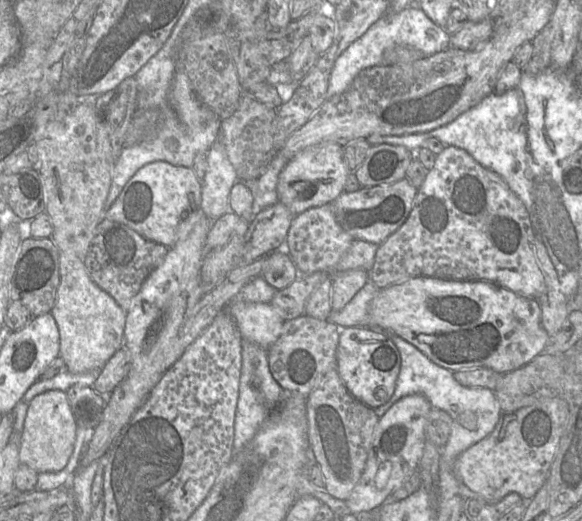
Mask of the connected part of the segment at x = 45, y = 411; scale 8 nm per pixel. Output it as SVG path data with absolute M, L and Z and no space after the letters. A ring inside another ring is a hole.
M54 389L38 394L29 402L23 433L20 434L20 463L38 473L63 469L73 452L76 430L77 423L66 391Z

